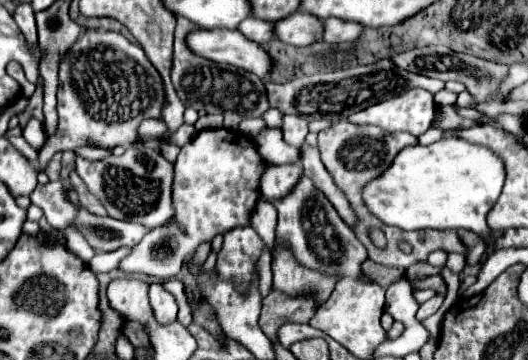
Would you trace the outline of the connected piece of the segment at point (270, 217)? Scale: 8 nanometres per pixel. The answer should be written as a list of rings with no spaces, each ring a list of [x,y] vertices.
[[[260,200],[251,216],[250,225],[263,239],[272,255],[277,225],[277,211],[274,206],[269,202]]]

